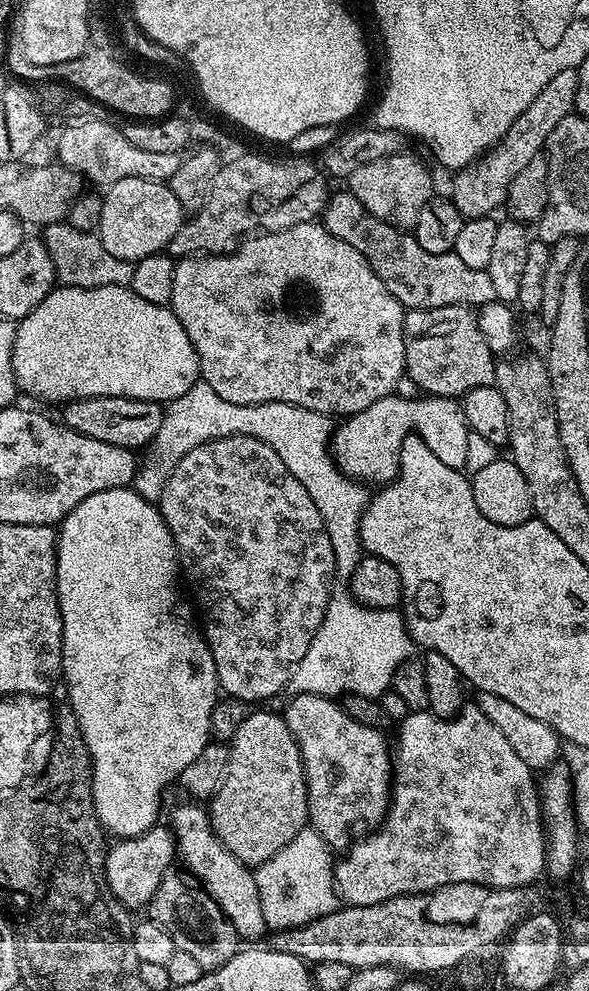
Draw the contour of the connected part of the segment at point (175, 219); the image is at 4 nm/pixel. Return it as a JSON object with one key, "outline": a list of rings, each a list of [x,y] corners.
{"outline":[[[122,178],[122,182],[107,185],[103,193],[102,222],[98,235],[102,246],[114,258],[133,262],[164,252],[170,238],[184,225],[186,213],[167,183],[146,178]]]}

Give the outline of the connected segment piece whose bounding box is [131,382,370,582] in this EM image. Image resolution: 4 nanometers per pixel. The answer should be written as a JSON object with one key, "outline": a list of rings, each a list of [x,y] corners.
{"outline":[[[197,382],[178,398],[167,401],[164,408],[162,426],[158,426],[158,434],[150,445],[152,457],[141,463],[132,477],[131,487],[147,500],[158,502],[162,498],[162,490],[166,486],[169,474],[178,466],[178,462],[190,450],[202,446],[218,438],[231,436],[253,436],[286,462],[286,470],[306,486],[306,494],[314,498],[314,506],[318,506],[318,514],[322,514],[322,522],[326,526],[326,534],[330,534],[330,546],[334,546],[336,559],[336,579],[346,582],[354,574],[362,555],[360,542],[360,519],[364,507],[368,505],[370,492],[363,483],[353,477],[345,476],[332,459],[330,445],[334,431],[333,417],[323,412],[306,410],[297,404],[286,402],[266,402],[265,404],[239,404],[226,402],[213,388],[203,382]]]}

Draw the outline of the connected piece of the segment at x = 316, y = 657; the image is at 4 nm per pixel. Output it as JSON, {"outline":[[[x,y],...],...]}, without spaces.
{"outline":[[[336,586],[328,599],[322,626],[318,626],[318,634],[314,634],[314,642],[310,642],[310,650],[306,650],[306,658],[292,671],[287,691],[329,698],[340,698],[343,692],[379,698],[391,689],[394,670],[398,670],[402,662],[413,659],[412,651],[412,636],[397,609],[367,608],[353,598],[347,587]]]}

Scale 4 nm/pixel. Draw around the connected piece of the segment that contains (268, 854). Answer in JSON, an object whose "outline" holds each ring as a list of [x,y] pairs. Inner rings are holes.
{"outline":[[[249,711],[230,742],[230,762],[222,790],[210,801],[214,834],[243,864],[265,864],[308,823],[308,791],[302,754],[290,726],[276,712]]]}

